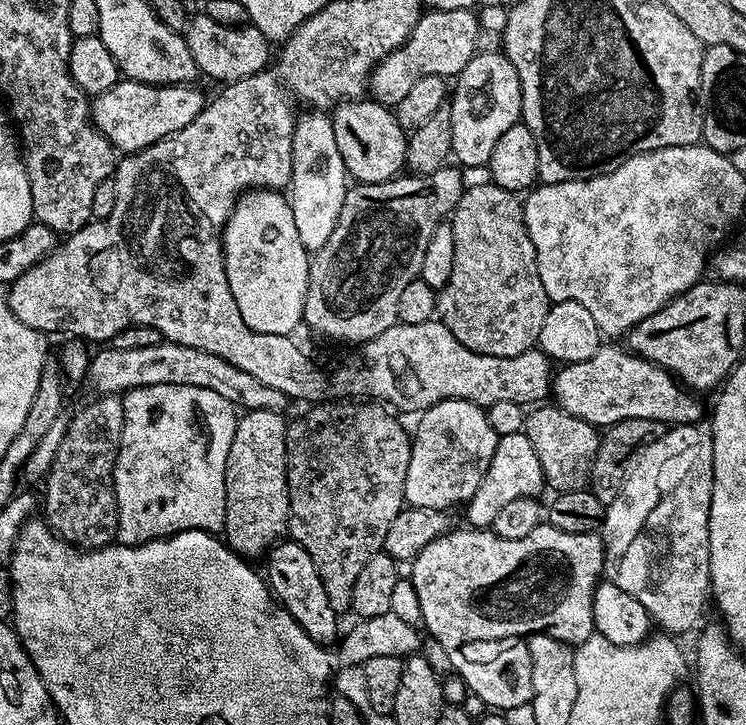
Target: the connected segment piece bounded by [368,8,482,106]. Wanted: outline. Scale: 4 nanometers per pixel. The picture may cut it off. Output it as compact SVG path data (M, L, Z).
M471 8L462 10L428 10L421 15L414 26L412 37L398 50L394 50L372 72L368 79L368 92L371 99L380 104L394 106L406 98L406 94L421 78L443 76L455 78L478 51L482 29L477 13Z

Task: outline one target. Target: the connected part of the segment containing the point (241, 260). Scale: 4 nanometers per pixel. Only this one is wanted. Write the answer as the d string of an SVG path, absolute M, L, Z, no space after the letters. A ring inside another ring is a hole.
M253 188L239 193L238 199L233 203L228 214L228 221L224 223L222 233L222 247L224 250L224 265L226 266L226 282L230 286L230 294L234 294L234 302L238 302L238 314L242 314L242 322L250 326L250 330L262 334L278 334L279 336L292 336L295 328L304 320L304 303L308 297L308 265L310 253L302 246L302 238L298 238L298 226L294 226L294 214L289 197L283 191L270 188Z

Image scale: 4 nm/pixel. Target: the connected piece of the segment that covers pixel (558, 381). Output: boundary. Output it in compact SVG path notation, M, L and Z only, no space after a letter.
M601 346L590 358L582 362L563 365L555 373L550 385L551 395L556 396L555 403L574 418L582 418L586 422L595 424L597 429L603 430L610 424L617 424L626 418L650 418L654 422L662 422L666 426L677 424L699 425L700 419L705 419L706 408L700 405L701 397L685 388L672 373L658 367L654 362L635 356L627 347L608 348Z

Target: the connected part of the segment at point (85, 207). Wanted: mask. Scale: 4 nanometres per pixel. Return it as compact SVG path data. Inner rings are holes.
M75 80L68 83L68 88L24 88L20 96L8 97L6 106L17 124L24 151L33 217L54 233L72 235L93 219L92 208L98 186L115 173L118 163L116 149L91 123L89 97Z

